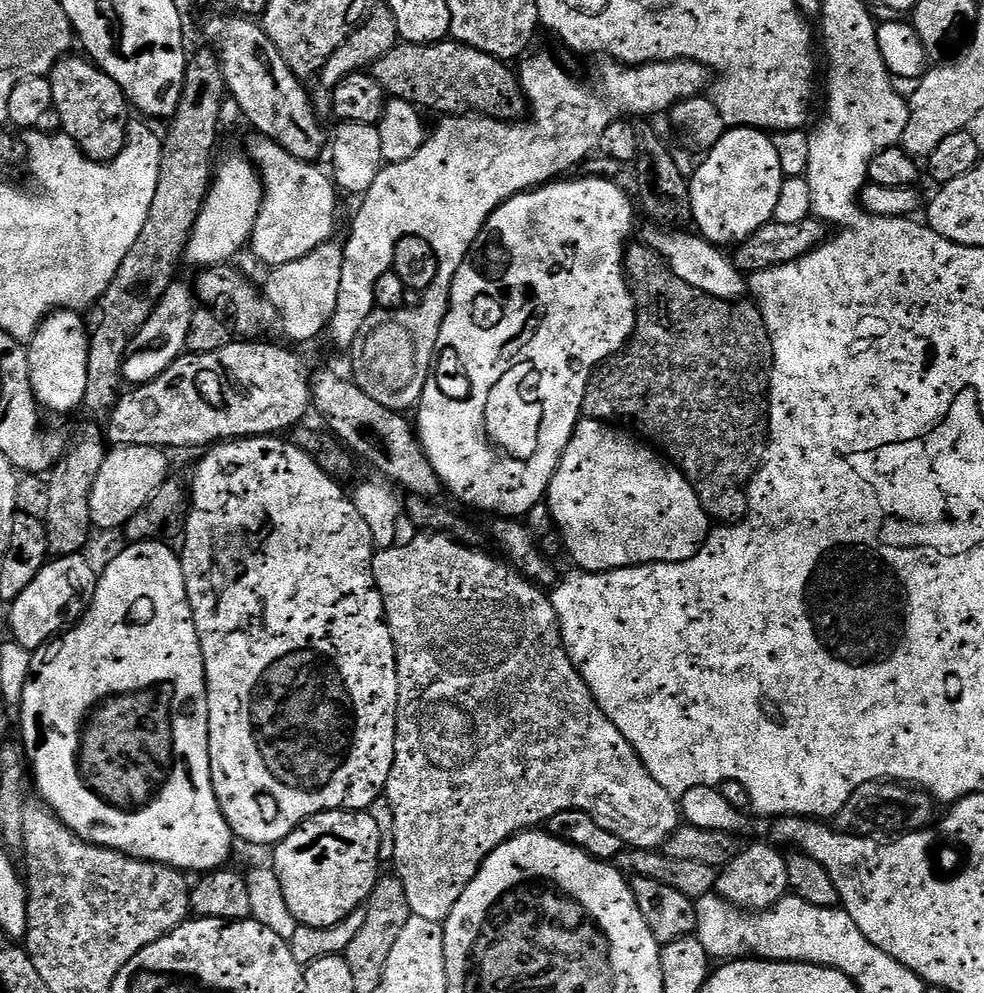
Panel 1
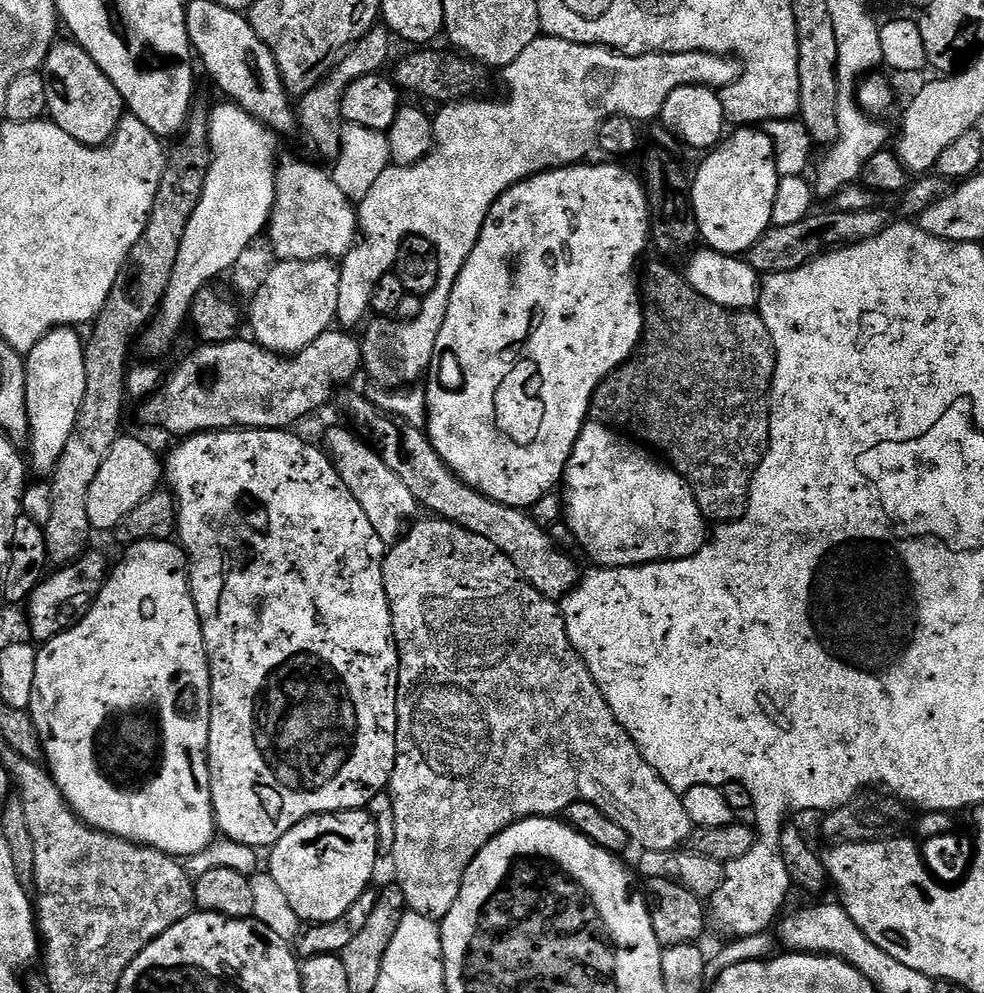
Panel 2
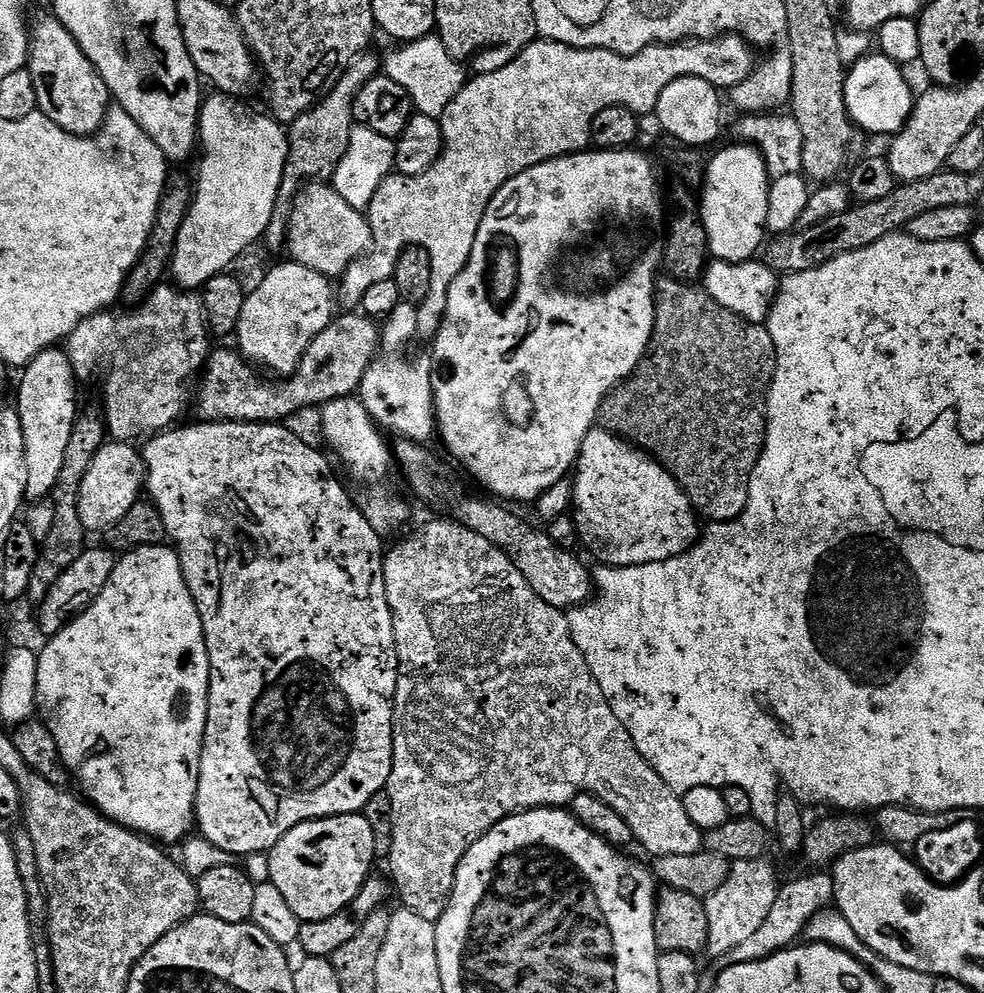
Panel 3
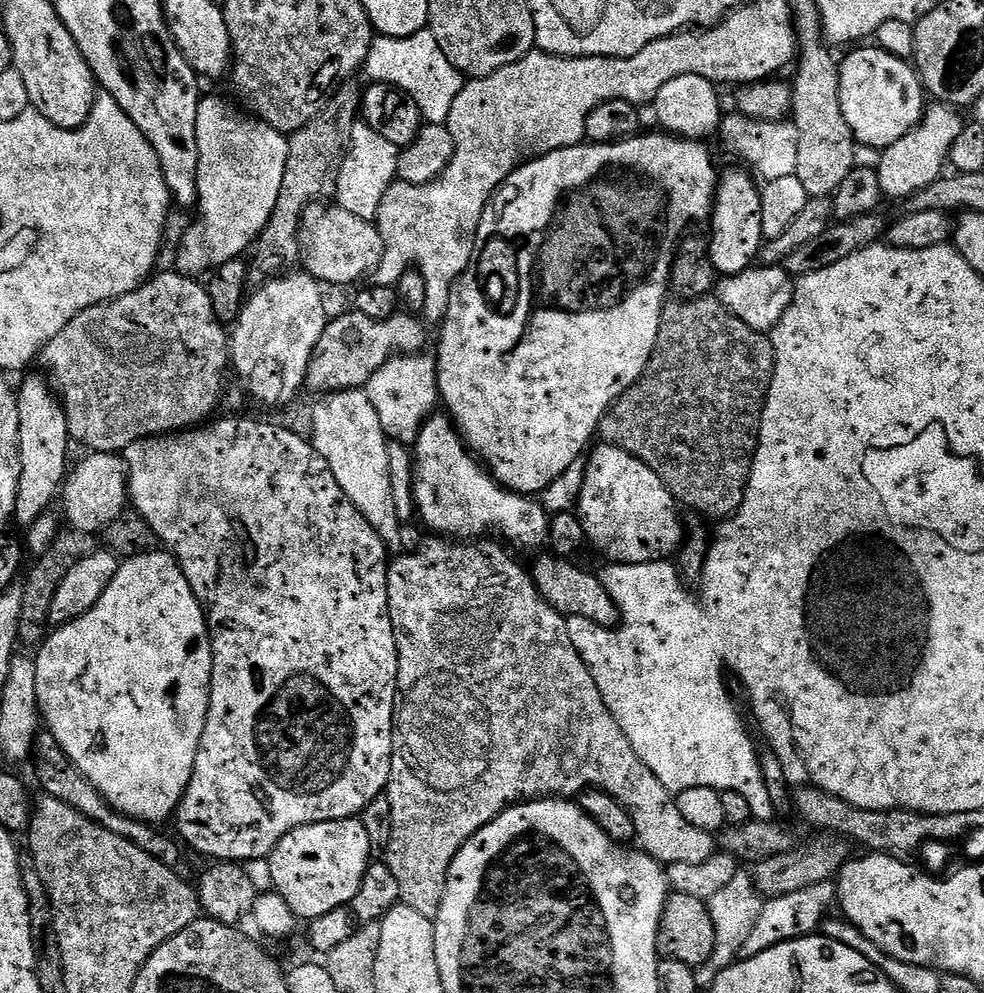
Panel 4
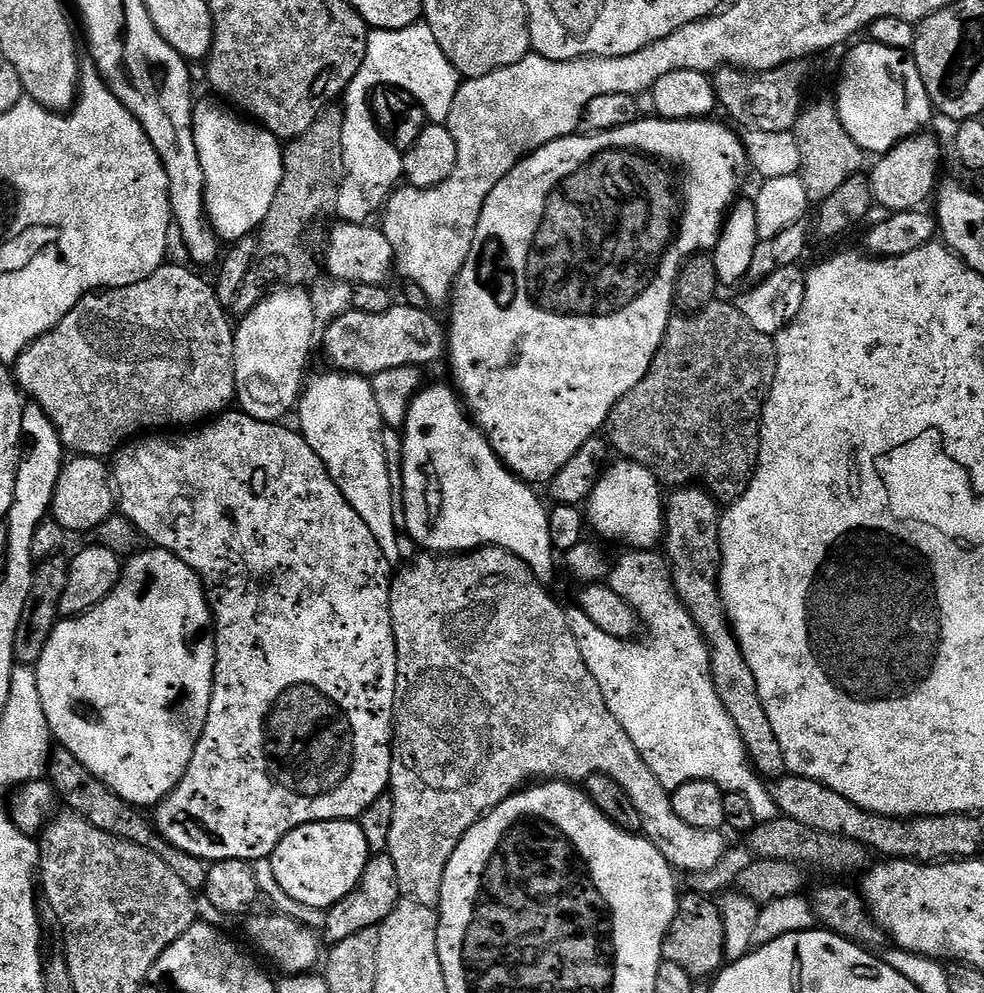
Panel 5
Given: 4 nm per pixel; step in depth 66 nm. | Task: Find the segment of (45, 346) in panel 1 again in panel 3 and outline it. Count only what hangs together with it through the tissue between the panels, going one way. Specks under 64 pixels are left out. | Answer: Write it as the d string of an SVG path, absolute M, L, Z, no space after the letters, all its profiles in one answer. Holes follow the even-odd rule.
M53 346L38 354L22 370L20 389L16 392L14 407L20 416L22 438L26 446L25 501L47 500L56 489L58 474L62 474L62 461L66 459L66 446L70 446L72 427L76 425L76 373L68 361L67 351Z

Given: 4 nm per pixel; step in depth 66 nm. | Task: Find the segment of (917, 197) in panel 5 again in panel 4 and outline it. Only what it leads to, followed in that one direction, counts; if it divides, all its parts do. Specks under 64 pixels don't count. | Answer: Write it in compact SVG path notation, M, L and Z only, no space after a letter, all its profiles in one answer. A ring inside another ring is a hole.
M932 102L925 107L924 116L916 127L910 130L898 142L879 153L878 182L882 182L882 190L889 201L903 202L912 196L922 186L930 186L930 182L945 175L950 146L954 146L954 138L962 134L966 123L965 117L955 108L946 104Z

